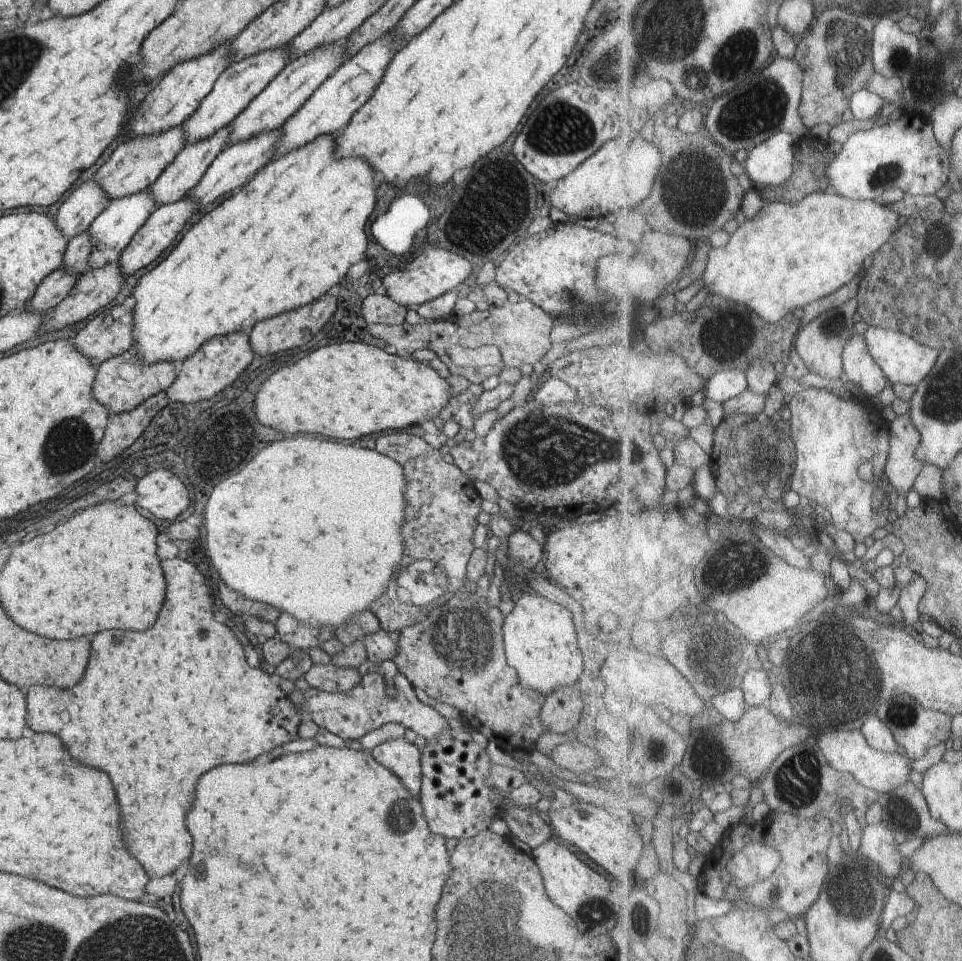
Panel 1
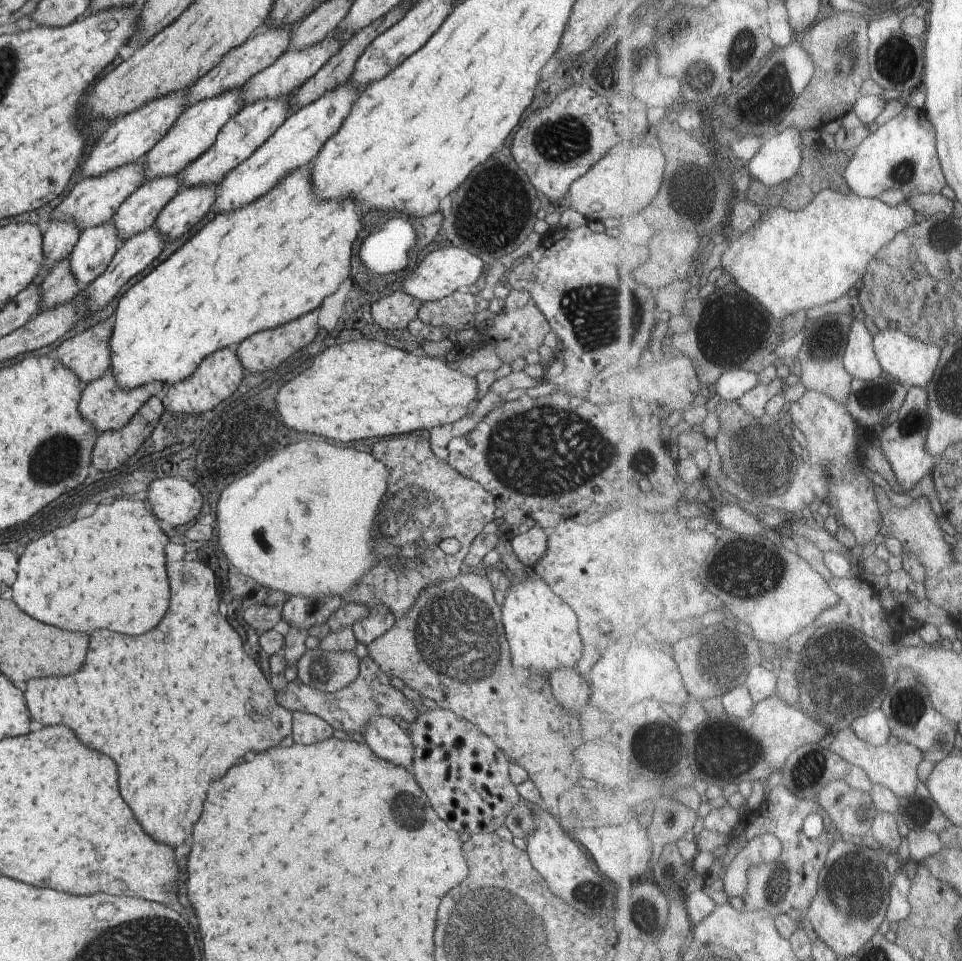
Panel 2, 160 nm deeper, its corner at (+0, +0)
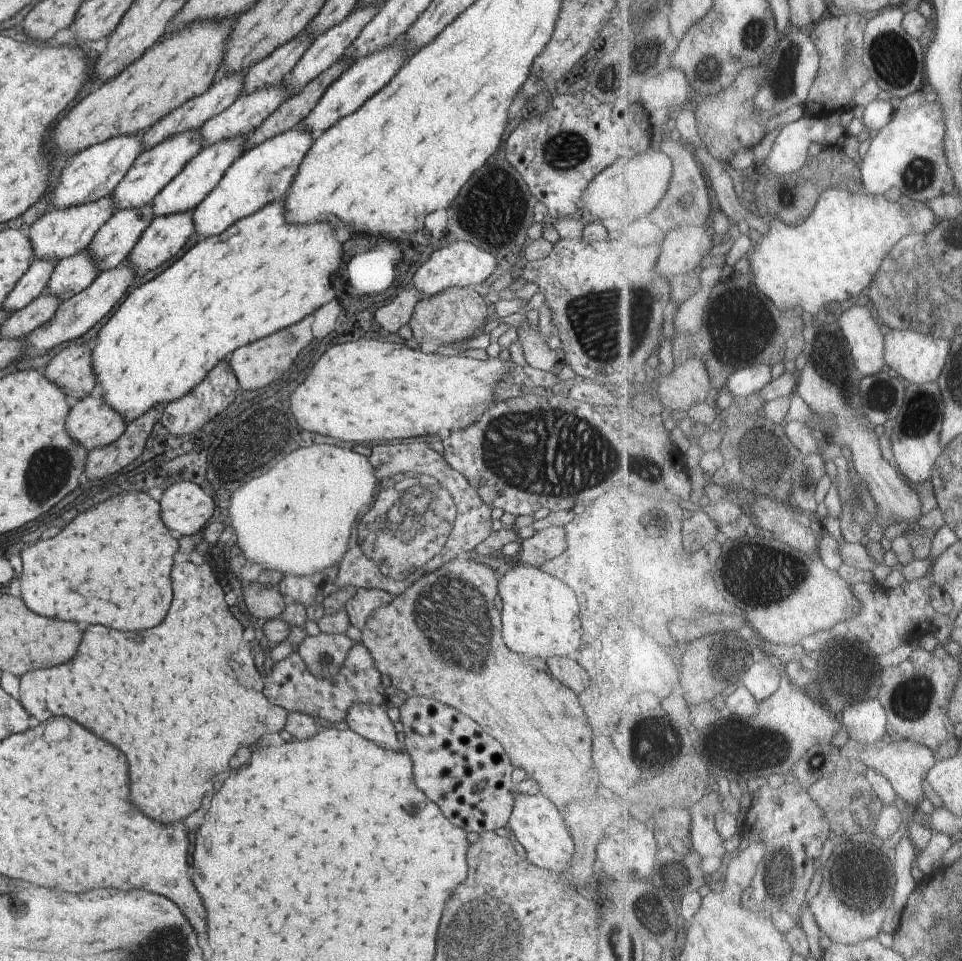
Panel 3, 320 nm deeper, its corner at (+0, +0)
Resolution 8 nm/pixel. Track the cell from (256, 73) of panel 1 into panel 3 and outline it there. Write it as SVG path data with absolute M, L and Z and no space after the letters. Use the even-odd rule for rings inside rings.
M199 129L185 131L180 135L169 137L156 144L153 148L141 151L137 158L131 163L123 178L113 187L110 192L112 199L112 215L117 211L126 209L139 209L149 205L153 197L161 190L161 187L169 182L180 170L180 168L203 148L199 136Z

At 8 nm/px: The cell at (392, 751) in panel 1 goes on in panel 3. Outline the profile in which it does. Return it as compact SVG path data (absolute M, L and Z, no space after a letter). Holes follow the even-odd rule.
M353 703L344 720L349 729L363 738L382 746L385 750L401 751L402 740L393 731L392 721L383 705L375 703Z

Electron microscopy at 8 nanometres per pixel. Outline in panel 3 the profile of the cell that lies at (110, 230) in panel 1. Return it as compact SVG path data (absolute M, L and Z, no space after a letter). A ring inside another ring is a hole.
M86 252L65 257L54 264L43 292L59 301L67 300L87 288L97 276L94 262Z

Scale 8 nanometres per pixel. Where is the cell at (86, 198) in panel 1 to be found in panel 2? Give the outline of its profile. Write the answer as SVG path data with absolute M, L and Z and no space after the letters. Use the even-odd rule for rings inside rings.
M51 221L42 231L43 262L29 285L39 286L54 264L68 258L81 232L74 223L69 221Z

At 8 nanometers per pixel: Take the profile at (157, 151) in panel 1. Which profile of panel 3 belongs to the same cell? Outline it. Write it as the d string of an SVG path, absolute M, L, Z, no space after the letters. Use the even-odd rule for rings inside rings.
M110 194L97 202L67 207L66 209L51 209L35 220L25 235L29 239L32 250L32 260L59 262L65 257L81 253L92 241L99 227L112 215L112 199Z

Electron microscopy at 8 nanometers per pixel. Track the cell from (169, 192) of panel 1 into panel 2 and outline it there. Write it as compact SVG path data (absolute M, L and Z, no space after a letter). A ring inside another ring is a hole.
M176 176L143 182L117 207L111 222L120 243L152 226L157 213L179 191Z

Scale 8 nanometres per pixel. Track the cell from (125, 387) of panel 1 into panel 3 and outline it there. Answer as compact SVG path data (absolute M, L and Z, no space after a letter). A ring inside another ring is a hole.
M95 392L72 402L64 427L66 433L88 453L116 441L126 426Z

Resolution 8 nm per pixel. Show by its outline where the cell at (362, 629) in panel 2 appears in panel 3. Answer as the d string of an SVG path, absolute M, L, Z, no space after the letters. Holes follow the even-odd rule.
M359 587L351 597L344 600L342 607L347 613L348 622L360 630L366 618L373 614L372 610L387 606L391 599L392 596L384 590Z

